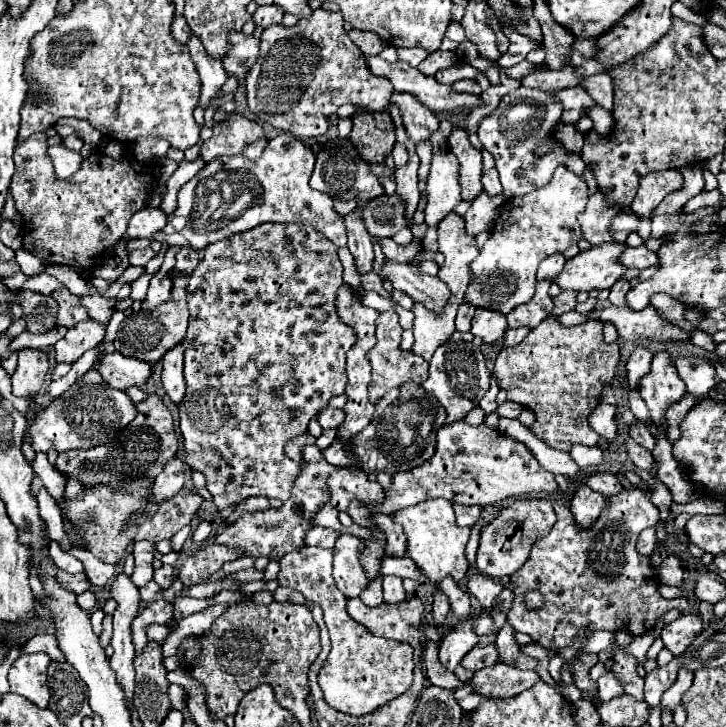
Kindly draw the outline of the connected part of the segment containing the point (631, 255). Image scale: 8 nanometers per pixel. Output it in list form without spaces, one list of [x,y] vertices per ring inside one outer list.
[[[642,245],[642,247],[636,247],[636,249],[626,247],[624,253],[622,253],[622,257],[620,257],[620,261],[622,261],[624,267],[646,269],[646,267],[650,267],[650,265],[656,265],[656,263],[658,263],[658,257],[656,257],[656,253],[648,251],[648,249]]]

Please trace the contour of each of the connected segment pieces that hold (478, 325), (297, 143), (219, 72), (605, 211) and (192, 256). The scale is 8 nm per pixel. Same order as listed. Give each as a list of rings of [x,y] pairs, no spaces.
[[[476,309],[470,333],[474,337],[480,337],[486,345],[492,345],[504,335],[506,327],[508,327],[506,317],[502,313],[496,313],[490,309]]]
[[[282,133],[268,141],[262,157],[258,161],[250,161],[244,155],[234,157],[218,157],[216,161],[204,165],[178,193],[178,209],[168,215],[168,225],[164,227],[164,233],[180,233],[186,237],[186,241],[198,249],[204,251],[210,243],[226,239],[234,233],[248,231],[262,223],[304,223],[312,225],[320,233],[324,233],[334,245],[344,247],[346,245],[346,231],[344,231],[344,219],[332,209],[332,197],[310,189],[308,181],[314,171],[314,153],[304,141],[292,137],[290,133]]]
[[[190,37],[188,39],[188,49],[190,49],[190,57],[196,63],[196,69],[202,77],[202,99],[200,99],[200,107],[206,110],[210,99],[216,95],[218,87],[222,87],[226,83],[226,71],[222,69],[222,63],[214,57],[210,57],[204,51],[204,45],[198,37]]]
[[[594,193],[588,199],[586,209],[578,215],[578,223],[580,223],[580,229],[582,229],[584,239],[590,245],[602,245],[602,243],[612,241],[610,239],[610,221],[612,221],[612,217],[616,213],[620,213],[618,207],[610,209],[606,205],[602,193]]]
[[[180,249],[180,253],[176,255],[176,269],[190,275],[194,271],[194,267],[198,265],[198,251],[188,251],[188,249]]]

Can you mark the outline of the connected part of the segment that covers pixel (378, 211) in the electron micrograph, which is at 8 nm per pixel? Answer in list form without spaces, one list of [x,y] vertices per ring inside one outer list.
[[[382,195],[362,205],[362,221],[372,237],[392,237],[408,225],[398,195]]]

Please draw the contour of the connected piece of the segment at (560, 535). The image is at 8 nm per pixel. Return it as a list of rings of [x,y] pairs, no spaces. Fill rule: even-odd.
[[[642,487],[624,489],[614,497],[606,497],[606,509],[602,511],[602,517],[590,525],[590,529],[578,527],[572,511],[560,501],[556,501],[554,509],[558,519],[550,533],[534,541],[528,561],[510,577],[506,585],[514,591],[508,623],[516,631],[530,635],[532,641],[542,645],[546,651],[554,651],[564,657],[566,665],[570,665],[574,685],[580,691],[590,693],[598,707],[596,681],[588,675],[588,671],[598,663],[598,655],[580,653],[584,641],[576,639],[586,639],[596,631],[626,631],[632,637],[644,635],[654,629],[656,621],[666,611],[680,609],[684,613],[688,599],[684,595],[664,599],[658,591],[660,577],[658,573],[654,575],[650,557],[636,551],[638,535],[660,521],[660,511],[650,503],[650,497]],[[614,527],[624,527],[624,533]],[[530,589],[538,589],[546,597],[546,605],[538,611],[528,611],[522,595],[518,593]],[[580,629],[586,629],[586,633],[580,635]]]

